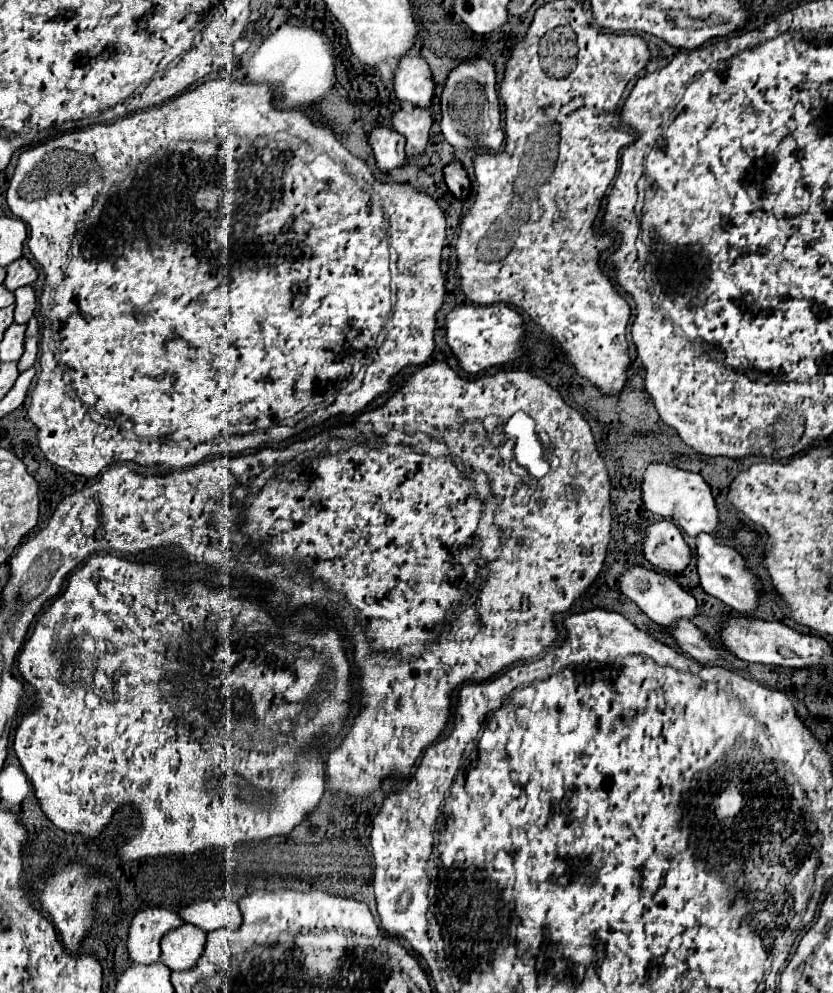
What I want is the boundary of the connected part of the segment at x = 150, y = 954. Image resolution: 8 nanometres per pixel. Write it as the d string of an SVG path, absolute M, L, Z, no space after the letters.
M147 908L139 912L129 928L129 956L137 964L151 964L159 960L159 942L161 938L183 926L185 922L179 918L179 914L165 910L165 908Z

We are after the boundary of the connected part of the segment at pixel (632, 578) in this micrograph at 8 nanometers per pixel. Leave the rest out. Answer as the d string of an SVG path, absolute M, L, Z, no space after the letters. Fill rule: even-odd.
M633 566L629 570L623 572L621 580L619 580L619 588L621 592L633 600L651 620L655 620L661 626L677 626L679 620L693 620L697 616L697 600L685 592L671 576L667 574L659 574L641 566Z

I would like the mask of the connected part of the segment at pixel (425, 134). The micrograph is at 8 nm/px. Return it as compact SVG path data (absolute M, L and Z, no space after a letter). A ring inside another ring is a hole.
M411 108L411 110L399 110L397 114L393 114L393 128L405 136L407 154L423 152L427 148L431 126L433 126L431 110Z

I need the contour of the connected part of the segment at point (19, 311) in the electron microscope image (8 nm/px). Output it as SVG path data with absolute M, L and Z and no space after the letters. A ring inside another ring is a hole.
M21 286L15 290L15 322L25 324L37 306L37 296L33 286Z

